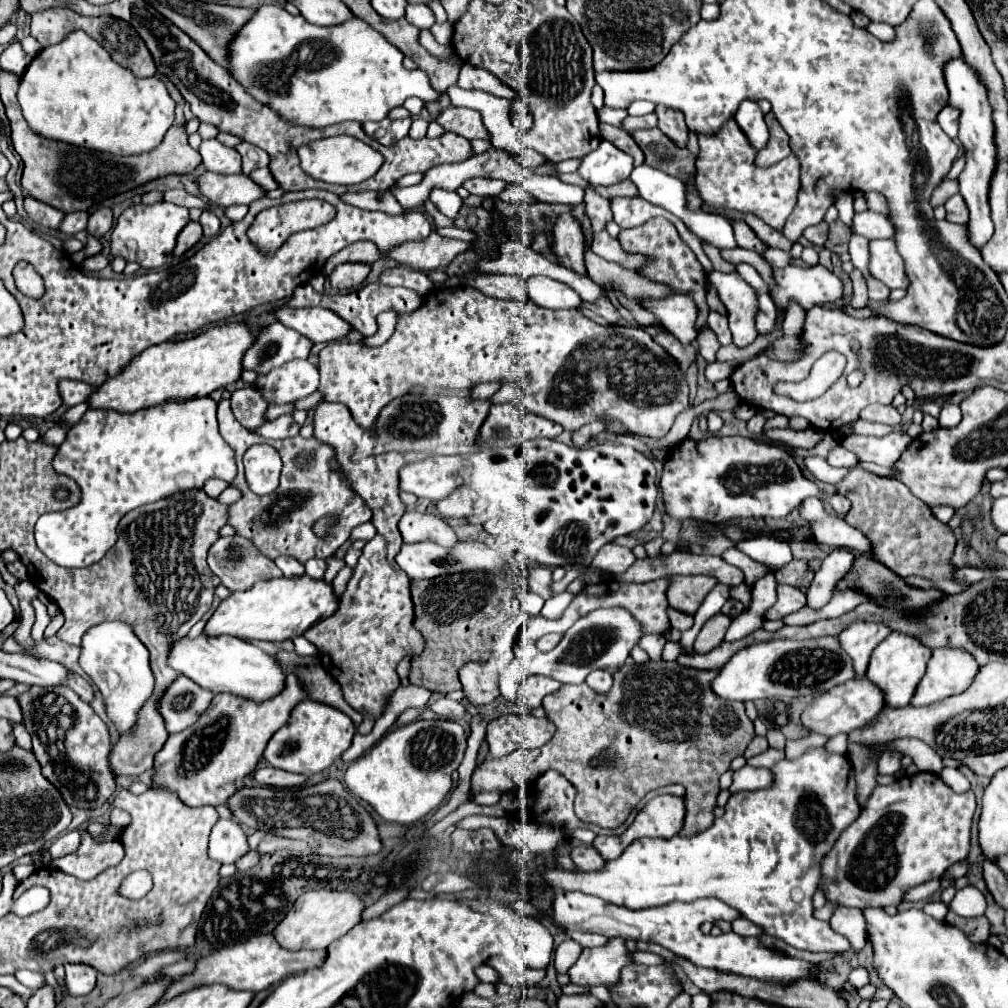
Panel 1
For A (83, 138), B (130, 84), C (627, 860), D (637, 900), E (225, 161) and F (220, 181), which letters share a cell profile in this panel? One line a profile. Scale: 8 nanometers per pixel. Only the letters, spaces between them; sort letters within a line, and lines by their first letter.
A B
C D
E
F

